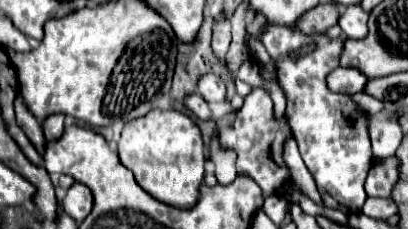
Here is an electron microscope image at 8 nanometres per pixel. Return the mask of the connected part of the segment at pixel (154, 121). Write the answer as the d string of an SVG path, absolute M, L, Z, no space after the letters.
M154 109L130 121L118 141L118 157L134 173L136 183L158 201L178 209L190 209L198 201L206 155L200 129L184 113Z

